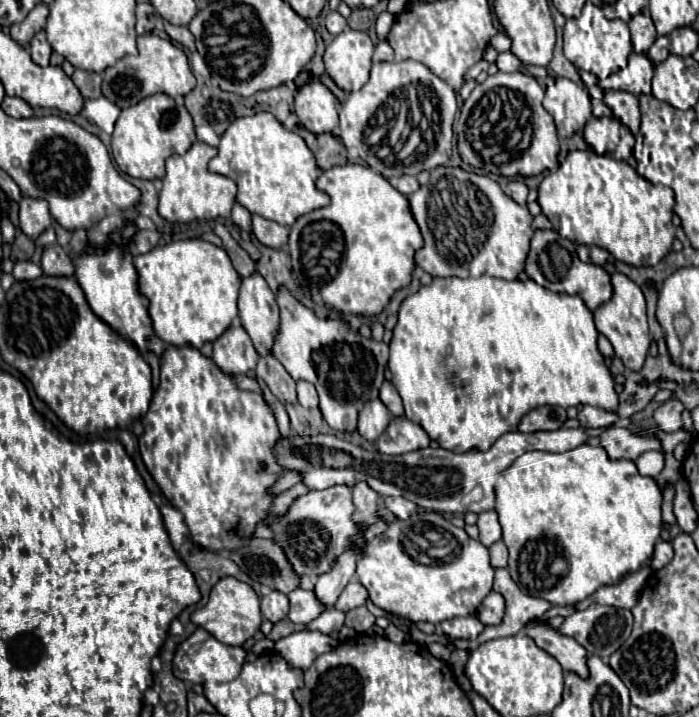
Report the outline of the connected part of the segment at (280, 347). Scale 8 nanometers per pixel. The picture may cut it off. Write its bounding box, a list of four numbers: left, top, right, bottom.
[271,287,389,431]

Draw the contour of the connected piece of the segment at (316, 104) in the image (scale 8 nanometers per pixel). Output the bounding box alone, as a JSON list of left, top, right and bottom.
[294,78,337,133]

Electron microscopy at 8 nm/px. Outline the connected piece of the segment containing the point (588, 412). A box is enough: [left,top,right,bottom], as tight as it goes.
[577,405,619,429]

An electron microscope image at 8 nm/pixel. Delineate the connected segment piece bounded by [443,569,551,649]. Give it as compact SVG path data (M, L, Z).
M507 569L495 571L493 589L505 597L505 617L503 617L503 621L497 627L493 627L493 629L485 629L475 641L452 639L443 635L457 649L475 649L481 643L491 641L491 639L507 637L507 635L517 635L527 621L537 619L545 611L551 609L549 601L545 601L541 597L529 597L529 595L521 593L519 587L515 585L515 581L511 579Z

